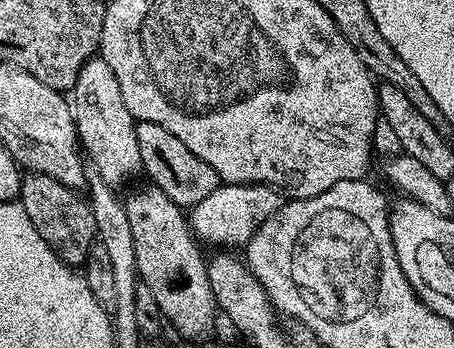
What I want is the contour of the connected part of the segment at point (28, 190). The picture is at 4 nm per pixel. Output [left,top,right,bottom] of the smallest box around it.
[18,172,98,266]

